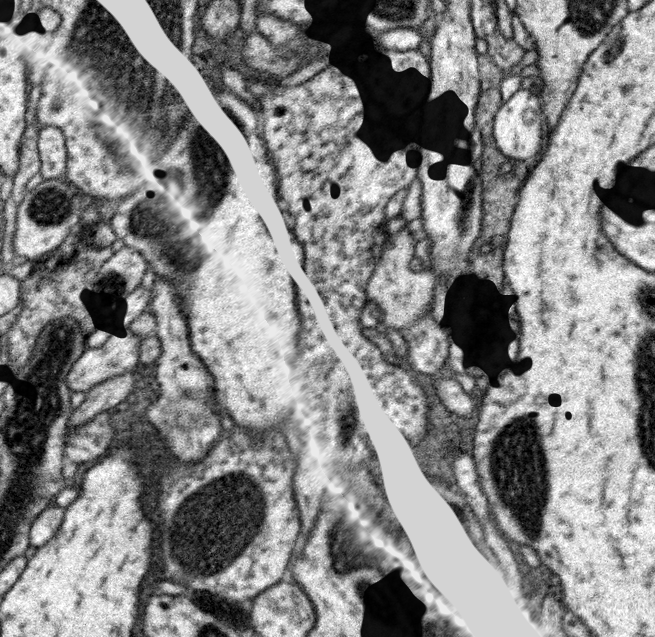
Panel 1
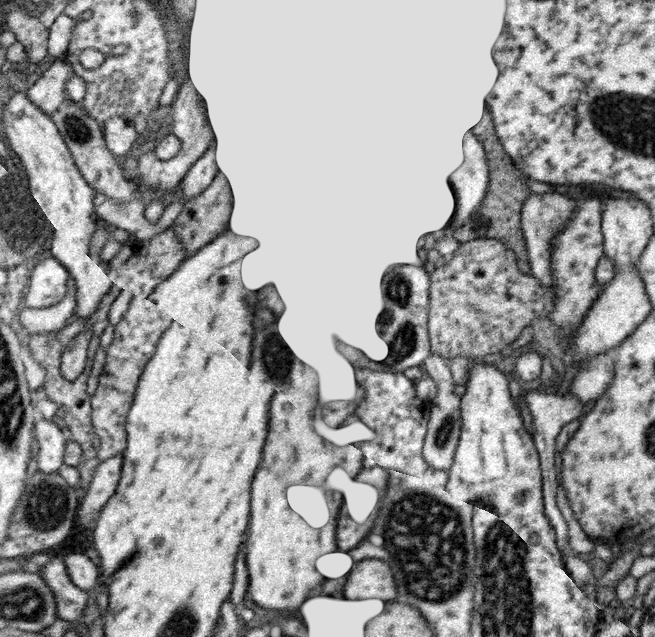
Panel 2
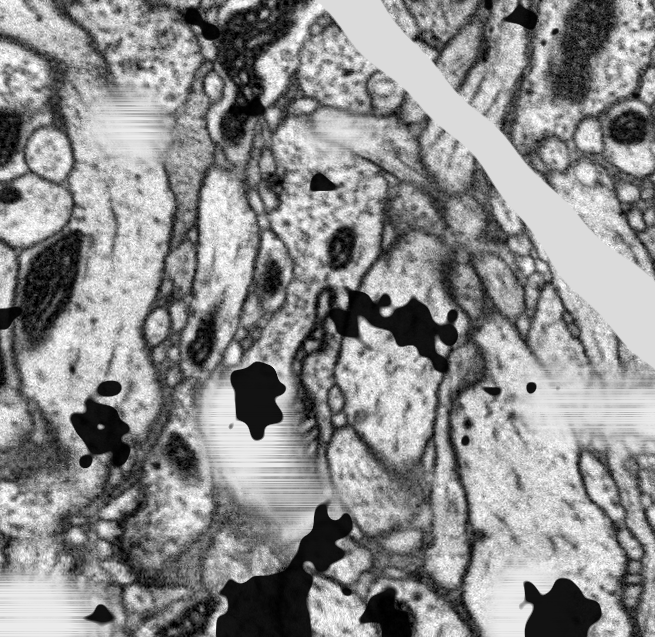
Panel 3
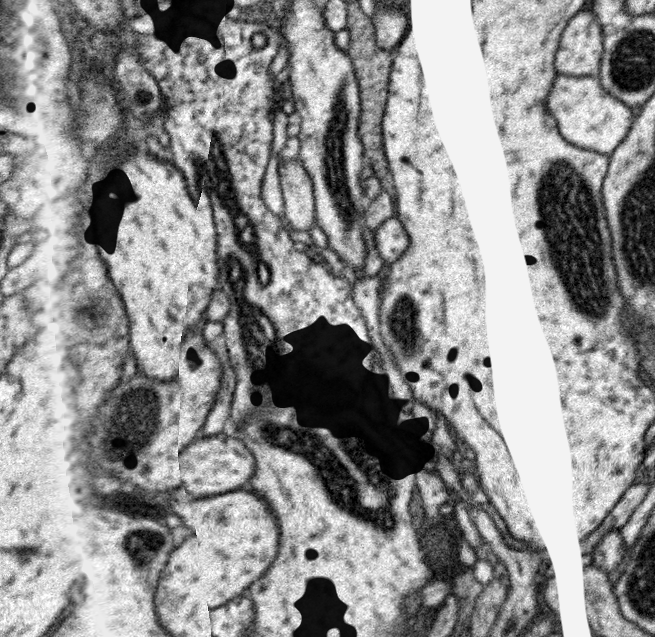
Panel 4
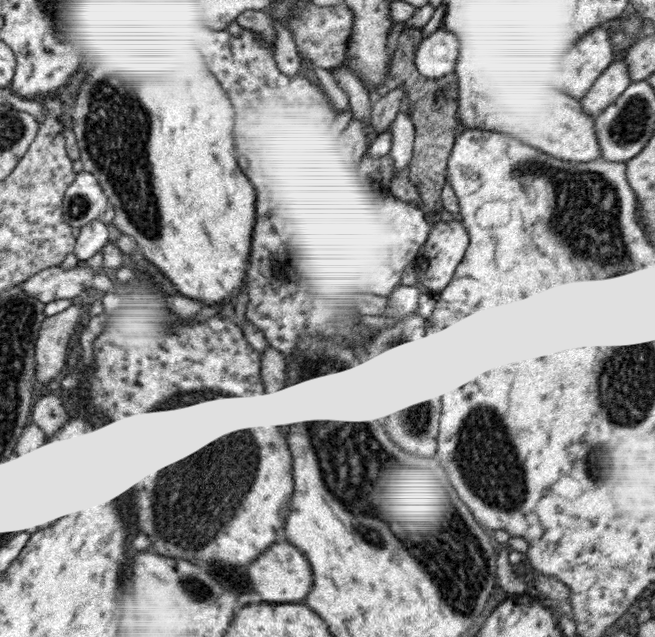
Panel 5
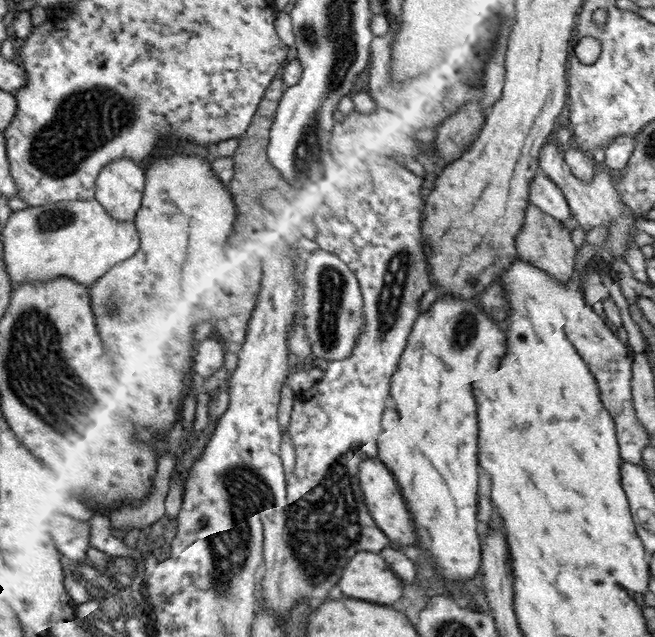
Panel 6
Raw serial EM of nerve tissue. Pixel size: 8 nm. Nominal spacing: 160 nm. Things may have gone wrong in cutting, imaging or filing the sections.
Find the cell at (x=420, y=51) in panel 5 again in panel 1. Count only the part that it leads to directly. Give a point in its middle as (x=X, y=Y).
(x=518, y=128)

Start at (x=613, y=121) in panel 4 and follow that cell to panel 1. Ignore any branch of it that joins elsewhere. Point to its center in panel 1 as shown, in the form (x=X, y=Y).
(x=638, y=232)

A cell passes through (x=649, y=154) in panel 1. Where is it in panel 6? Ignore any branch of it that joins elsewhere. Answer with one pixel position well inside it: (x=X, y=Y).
(x=119, y=188)

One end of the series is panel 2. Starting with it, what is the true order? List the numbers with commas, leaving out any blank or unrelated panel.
2, 6, 3, 4, 1, 5

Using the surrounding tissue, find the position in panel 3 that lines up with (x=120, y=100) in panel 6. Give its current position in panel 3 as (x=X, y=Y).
(x=45, y=94)

